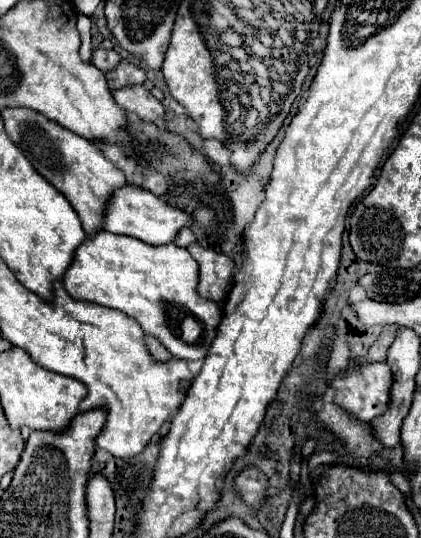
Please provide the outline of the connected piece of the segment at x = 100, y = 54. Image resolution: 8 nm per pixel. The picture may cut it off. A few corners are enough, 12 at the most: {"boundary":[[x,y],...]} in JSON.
{"boundary":[[97,48],[91,64],[101,72],[115,70],[121,56],[115,50]]}

